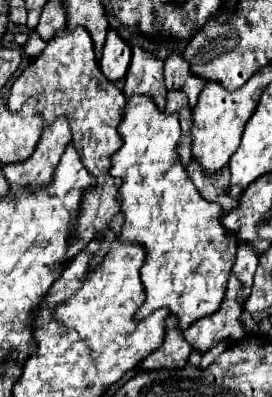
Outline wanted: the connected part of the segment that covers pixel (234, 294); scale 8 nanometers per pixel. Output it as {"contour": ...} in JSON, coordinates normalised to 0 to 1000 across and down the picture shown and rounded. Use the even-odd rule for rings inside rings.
{"contour":[[[849,693],[842,723],[827,733],[805,783],[790,783],[790,793],[717,809],[702,829],[673,834],[680,854],[710,869],[710,879],[761,884],[827,849],[849,849],[849,854],[901,849],[901,824],[879,809],[879,798],[893,788],[893,768],[871,753],[886,728],[893,728],[893,718],[879,713],[879,703],[864,703],[864,693]]]}

